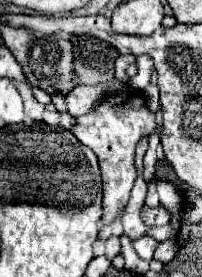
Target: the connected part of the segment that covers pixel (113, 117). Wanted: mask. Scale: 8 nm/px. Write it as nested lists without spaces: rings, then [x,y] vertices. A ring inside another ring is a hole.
[[[126,88],[124,92],[98,102],[90,114],[78,118],[72,132],[84,146],[92,148],[92,152],[98,156],[98,164],[102,170],[102,188],[104,188],[102,224],[114,222],[116,216],[124,210],[136,180],[136,168],[134,168],[136,144],[144,134],[152,134],[154,126],[156,122],[152,112],[146,108],[144,96],[134,88]]]

